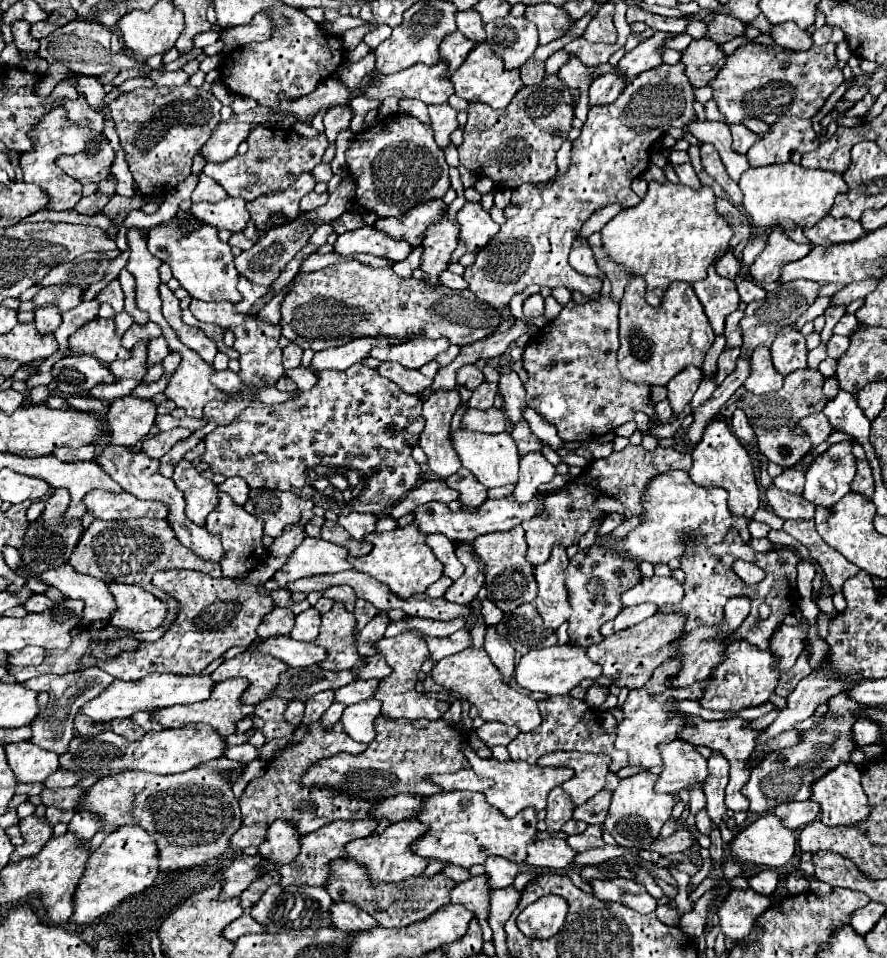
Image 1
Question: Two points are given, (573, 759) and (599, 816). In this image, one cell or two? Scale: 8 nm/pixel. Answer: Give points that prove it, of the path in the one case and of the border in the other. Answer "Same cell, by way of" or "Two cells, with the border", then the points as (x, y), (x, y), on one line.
Two cells, with the border (576, 806), (583, 805), (585, 801), (592, 799), (599, 791), (602, 791), (605, 788)

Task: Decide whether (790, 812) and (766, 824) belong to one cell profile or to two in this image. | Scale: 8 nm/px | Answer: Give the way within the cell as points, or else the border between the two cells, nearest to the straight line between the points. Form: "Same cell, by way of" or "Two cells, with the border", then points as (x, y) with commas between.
Two cells, with the border (773, 812), (775, 812), (775, 815), (777, 815), (777, 817), (780, 817), (784, 821), (784, 824), (787, 824), (791, 829), (797, 831)

